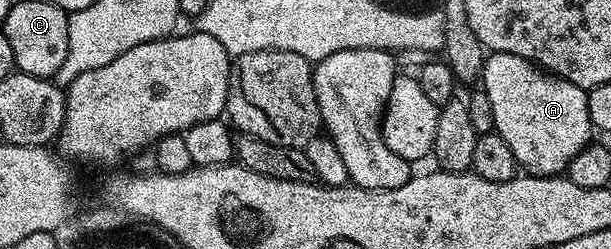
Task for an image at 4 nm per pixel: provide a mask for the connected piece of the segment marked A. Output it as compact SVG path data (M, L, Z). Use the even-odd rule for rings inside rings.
M491 53L484 61L482 91L494 110L494 130L530 176L559 176L594 136L588 92L544 71L526 58Z

